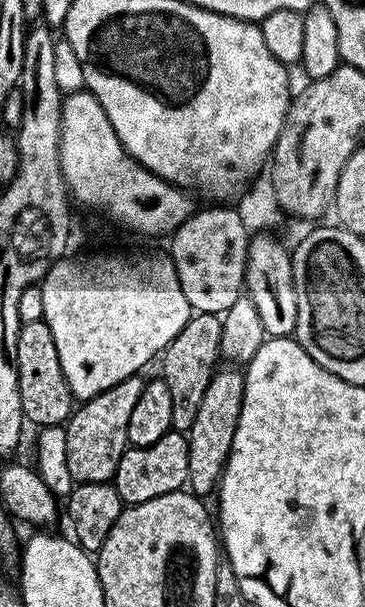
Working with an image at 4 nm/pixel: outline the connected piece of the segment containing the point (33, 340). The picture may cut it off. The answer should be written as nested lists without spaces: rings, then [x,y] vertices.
[[[44,322],[21,323],[18,333],[18,393],[22,397],[22,413],[29,424],[37,423],[37,428],[67,424],[74,410],[72,390],[62,373],[58,361],[58,349],[54,345],[54,333]]]

